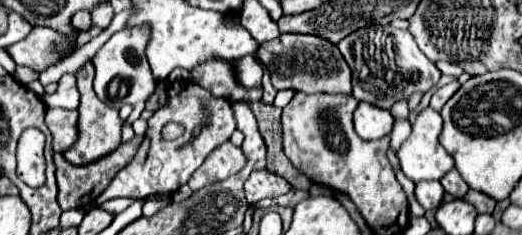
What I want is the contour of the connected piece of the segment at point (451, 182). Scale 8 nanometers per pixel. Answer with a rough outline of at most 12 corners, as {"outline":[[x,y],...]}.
{"outline":[[456,169],[440,179],[446,193],[462,199],[468,185]]}

